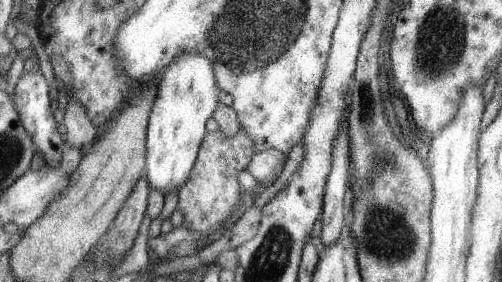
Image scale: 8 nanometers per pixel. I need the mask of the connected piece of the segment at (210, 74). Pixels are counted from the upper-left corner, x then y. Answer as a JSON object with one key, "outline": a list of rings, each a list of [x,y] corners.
{"outline":[[[186,52],[178,60],[168,64],[163,70],[162,80],[158,82],[158,93],[155,104],[152,104],[150,123],[147,128],[147,164],[146,180],[151,190],[158,190],[162,196],[180,191],[187,182],[196,159],[199,158],[199,150],[202,146],[202,138],[206,138],[206,122],[215,114],[218,108],[218,88],[214,80],[214,65],[208,57],[200,52]]]}

